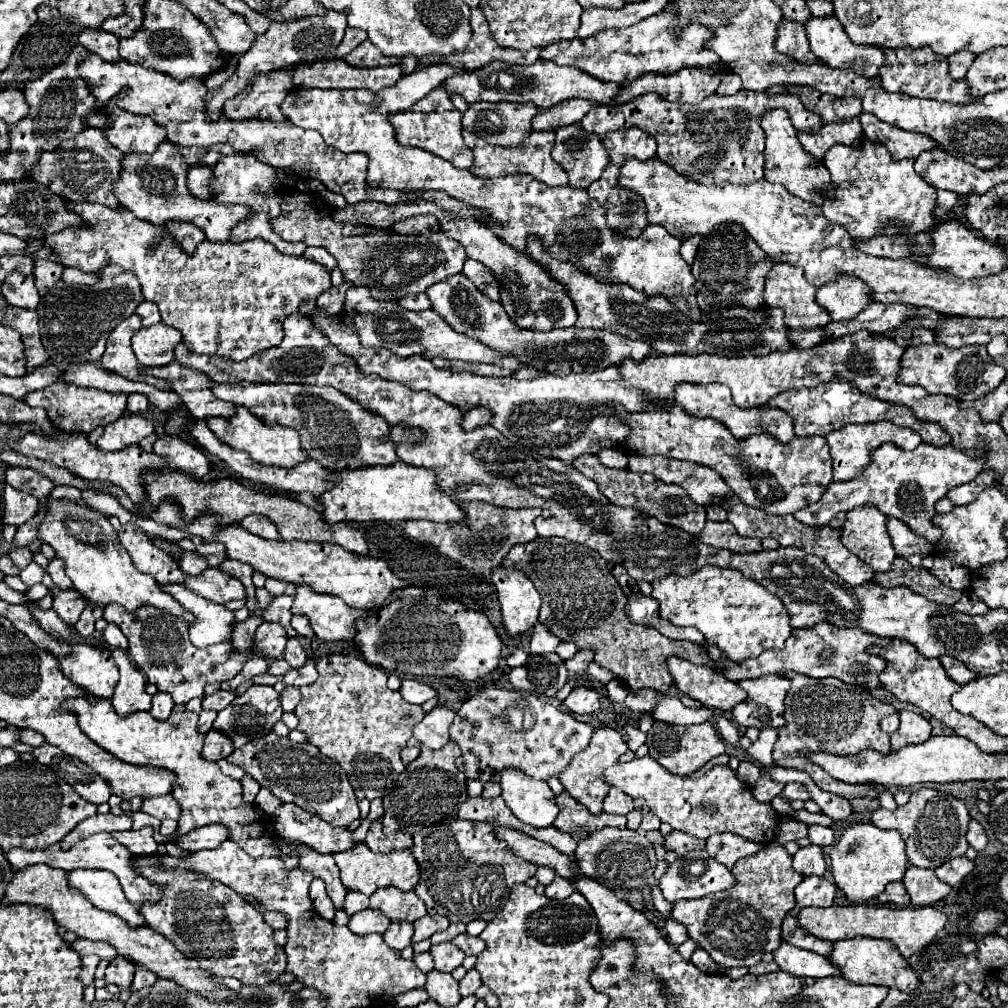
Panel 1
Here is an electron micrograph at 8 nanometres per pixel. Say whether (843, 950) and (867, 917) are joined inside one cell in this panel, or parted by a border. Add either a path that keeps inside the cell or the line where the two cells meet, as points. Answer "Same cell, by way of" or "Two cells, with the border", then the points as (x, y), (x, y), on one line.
Two cells, with the border (833, 944), (856, 937), (887, 939), (896, 945), (899, 954), (904, 959), (907, 959)

